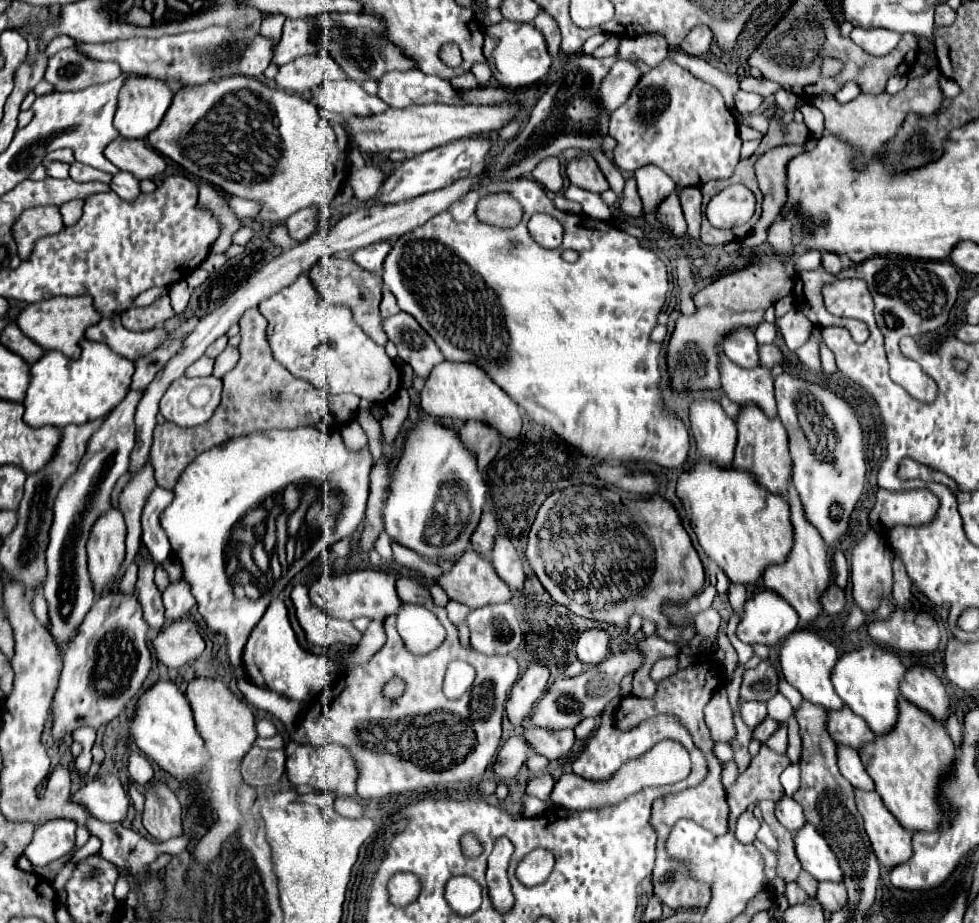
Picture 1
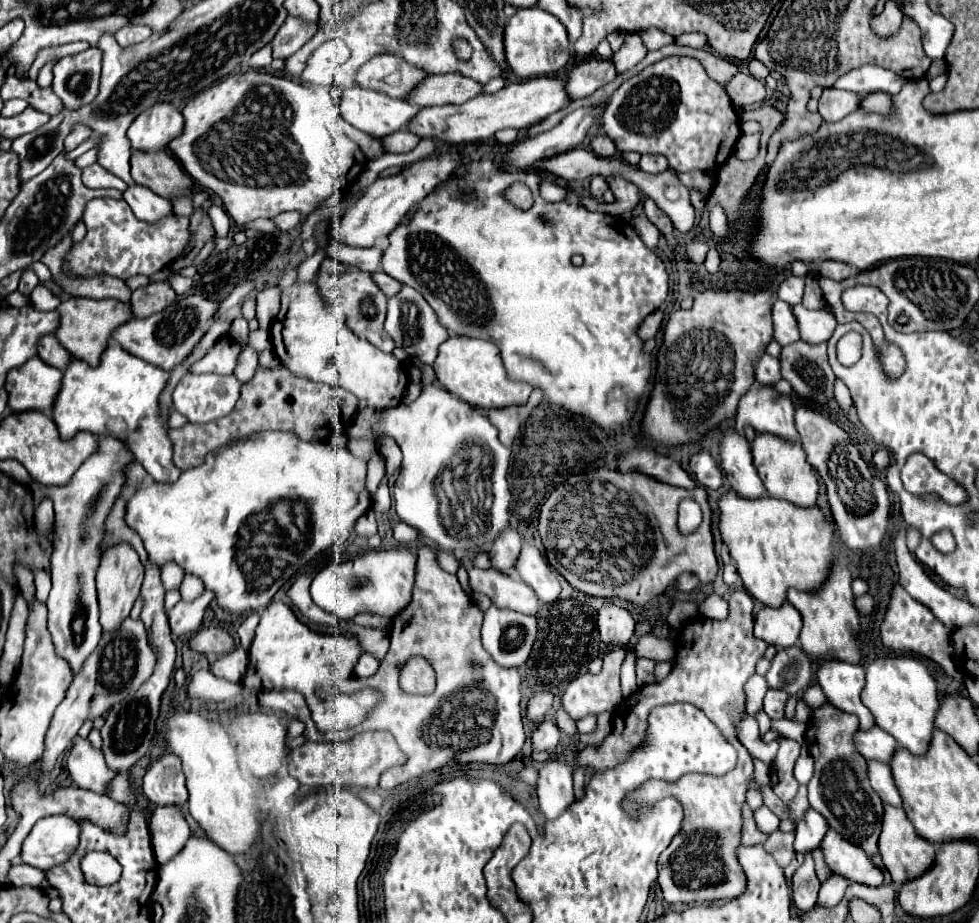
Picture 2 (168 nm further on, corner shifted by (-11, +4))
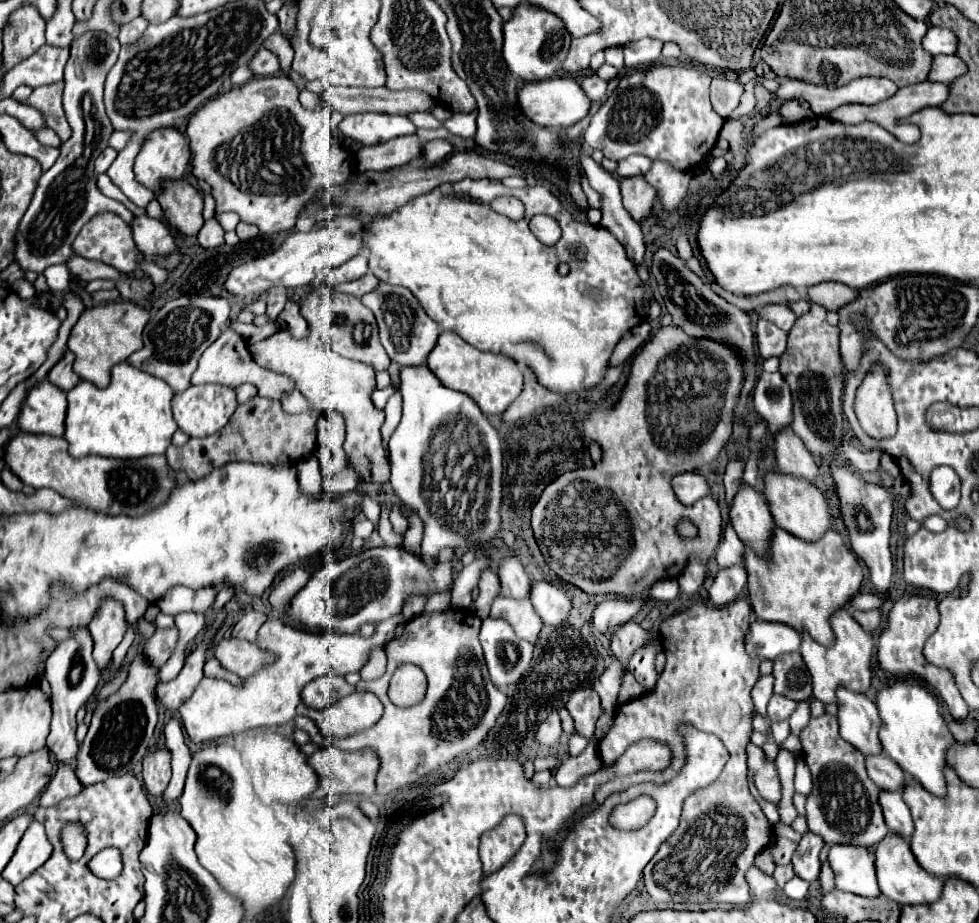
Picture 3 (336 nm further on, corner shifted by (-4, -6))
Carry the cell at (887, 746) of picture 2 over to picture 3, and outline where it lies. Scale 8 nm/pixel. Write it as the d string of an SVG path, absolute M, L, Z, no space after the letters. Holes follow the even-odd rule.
M884 753L878 755L866 755L866 771L870 779L880 787L880 789L890 789L890 791L900 791L904 785L904 771L892 763L892 759L884 757Z

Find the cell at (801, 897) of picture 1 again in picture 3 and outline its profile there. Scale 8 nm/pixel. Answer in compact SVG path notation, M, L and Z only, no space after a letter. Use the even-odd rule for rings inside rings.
M794 877L794 879L790 879L790 881L786 883L786 887L784 887L784 893L786 893L790 899L802 901L802 899L806 899L806 895L808 895L808 887L810 887L810 883L806 883L806 881L800 881L798 877Z

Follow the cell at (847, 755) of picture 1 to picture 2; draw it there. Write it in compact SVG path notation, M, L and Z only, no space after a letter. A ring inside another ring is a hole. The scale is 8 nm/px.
M869 761L869 779L871 779L873 789L879 793L879 797L887 805L893 805L893 807L903 805L903 799L901 799L899 789L893 781L893 773L891 773L889 765L879 763L879 761Z

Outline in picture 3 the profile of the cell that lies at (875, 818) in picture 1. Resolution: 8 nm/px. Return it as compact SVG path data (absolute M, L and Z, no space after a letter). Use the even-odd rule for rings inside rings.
M888 833L876 847L876 875L878 875L880 891L900 905L932 903L940 897L942 883L944 883L938 875L932 875L920 867L920 863L910 851L910 843L902 835L896 835L896 833Z

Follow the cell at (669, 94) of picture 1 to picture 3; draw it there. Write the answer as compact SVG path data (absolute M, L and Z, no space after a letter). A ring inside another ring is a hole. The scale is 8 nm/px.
M682 65L636 69L620 79L612 95L594 113L584 141L612 161L640 153L652 161L666 161L674 169L692 171L706 161L724 125L708 97L710 81L706 71Z

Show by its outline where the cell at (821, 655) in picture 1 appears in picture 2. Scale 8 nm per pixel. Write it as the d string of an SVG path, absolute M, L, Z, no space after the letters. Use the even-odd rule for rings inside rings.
M823 661L817 669L817 683L823 687L829 703L845 713L855 713L859 717L861 729L871 729L875 719L871 711L861 701L865 681L865 669L861 665L851 665L843 661Z

